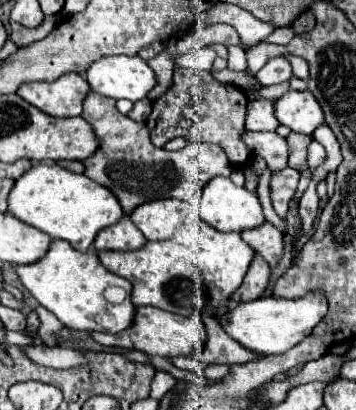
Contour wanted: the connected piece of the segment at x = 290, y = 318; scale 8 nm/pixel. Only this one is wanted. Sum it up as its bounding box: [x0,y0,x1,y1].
[222,290,328,354]

